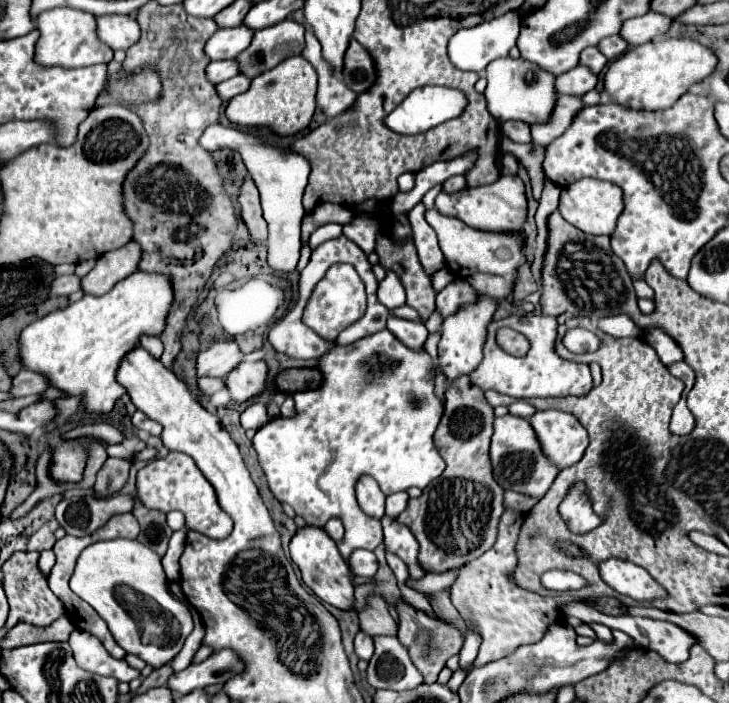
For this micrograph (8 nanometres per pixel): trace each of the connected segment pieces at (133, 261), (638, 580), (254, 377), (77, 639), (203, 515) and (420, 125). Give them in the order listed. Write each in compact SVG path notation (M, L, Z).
M131 240L129 244L125 244L113 252L103 254L97 260L95 268L87 276L83 276L81 288L87 294L95 294L95 296L109 292L117 282L121 282L129 274L137 272L141 254L143 254L143 250L139 246L139 242L135 242L135 240Z
M609 558L599 566L601 566L601 578L619 594L631 596L635 600L655 600L665 596L665 590L657 586L657 582L643 568L627 560Z
M241 362L233 372L225 376L225 384L235 402L247 402L259 398L267 390L267 362Z
M73 630L69 638L75 662L93 674L99 676L111 676L117 678L119 682L131 682L133 678L139 678L139 672L133 670L125 660L115 660L113 656L107 654L103 644L89 632L83 630Z
M169 452L165 458L157 458L149 462L145 468L139 470L137 474L137 496L147 508L157 508L163 512L179 510L185 514L185 528L175 531L168 544L167 554L163 556L163 568L169 580L180 579L179 560L185 547L187 533L191 530L205 534L207 538L227 538L233 530L233 522L229 514L225 514L215 498L213 486L205 480L201 470L195 466L193 458L179 454L179 452Z
M425 86L425 88L413 90L409 94L409 98L405 98L383 122L389 130L393 130L397 134L419 134L419 132L435 128L451 118L461 116L465 106L467 106L467 98L465 98L465 94L461 94L461 90L447 88L447 86Z

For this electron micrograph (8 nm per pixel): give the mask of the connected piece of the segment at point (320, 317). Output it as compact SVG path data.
M335 264L327 270L327 274L323 276L323 280L315 286L305 314L303 314L303 322L313 328L319 336L323 336L325 340L335 340L339 336L341 330L359 320L365 313L367 308L367 296L365 285L361 278L357 276L357 272L353 270L353 266L349 264Z

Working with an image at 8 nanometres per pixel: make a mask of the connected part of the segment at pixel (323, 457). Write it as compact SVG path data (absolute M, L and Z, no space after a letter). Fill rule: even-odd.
M389 330L371 334L351 346L331 348L319 362L323 384L317 390L295 392L295 418L273 418L257 430L253 448L257 452L259 466L267 476L267 484L273 496L281 504L289 504L297 516L309 526L323 526L329 518L341 518L345 536L339 542L339 552L349 560L357 548L375 550L383 542L381 522L367 518L355 498L355 482L361 474L369 474L381 482L383 494L407 490L411 486L425 488L431 480L439 478L445 470L445 462L439 456L433 434L443 414L443 402L435 394L435 362L423 350L409 350ZM411 400L421 400L421 406L411 406Z

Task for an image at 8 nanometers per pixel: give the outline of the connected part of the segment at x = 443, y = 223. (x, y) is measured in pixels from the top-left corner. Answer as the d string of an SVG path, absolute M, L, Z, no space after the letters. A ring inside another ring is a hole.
M437 208L427 210L425 220L435 228L441 252L445 254L445 266L457 274L459 278L469 278L475 272L499 274L507 278L517 278L519 266L525 262L525 236L523 234L509 234L509 232L485 232L467 226L465 222L441 214Z

